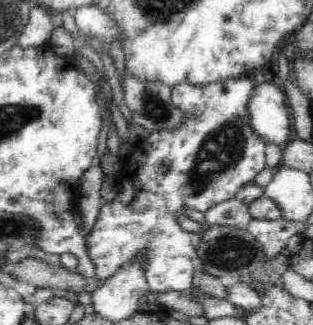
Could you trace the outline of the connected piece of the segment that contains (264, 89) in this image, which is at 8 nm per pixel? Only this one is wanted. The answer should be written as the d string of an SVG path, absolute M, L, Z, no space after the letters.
M278 82L255 84L247 103L249 126L265 147L275 144L280 149L295 140L290 107Z

